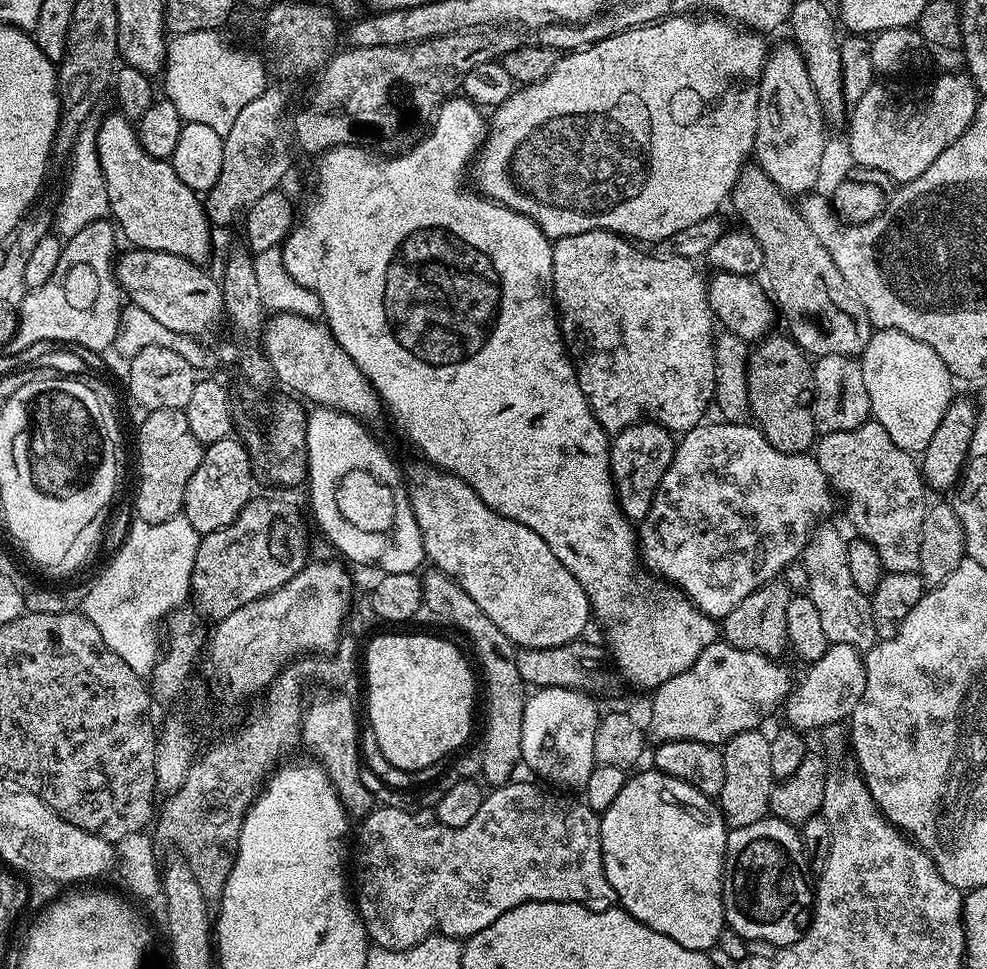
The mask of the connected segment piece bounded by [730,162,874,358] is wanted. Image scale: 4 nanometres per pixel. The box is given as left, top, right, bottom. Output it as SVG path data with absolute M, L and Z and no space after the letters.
M755 162L745 163L732 187L730 205L762 250L760 284L774 301L779 315L780 312L784 315L787 331L801 352L812 358L859 357L874 331L868 313L856 301L838 266L808 223L783 199L780 189Z

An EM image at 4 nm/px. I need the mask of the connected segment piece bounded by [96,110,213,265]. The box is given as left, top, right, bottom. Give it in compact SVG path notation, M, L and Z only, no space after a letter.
M116 110L108 117L105 115L96 130L96 149L106 182L108 211L123 239L125 236L130 242L129 245L144 248L148 252L169 252L186 258L192 264L203 265L208 251L212 248L213 229L210 227L208 213L204 210L201 197L179 180L168 160L159 160L144 152L133 121Z

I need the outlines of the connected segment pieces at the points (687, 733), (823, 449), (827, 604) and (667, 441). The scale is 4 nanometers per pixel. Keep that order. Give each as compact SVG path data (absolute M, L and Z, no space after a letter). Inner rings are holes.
M717 642L710 646L706 646L706 650L702 650L702 654L699 658L697 658L686 671L677 676L670 676L666 683L655 689L653 696L656 697L652 700L652 732L657 736L655 739L660 742L665 740L693 740L694 742L706 742L707 744L723 746L727 744L728 739L736 732L751 732L759 729L761 727L760 723L771 714L772 707L774 707L776 703L779 705L781 701L789 695L789 692L790 684L788 688L788 668L784 664L779 664L779 662L776 661L776 658L769 658L763 652L751 652L750 650L736 648L733 644Z
M869 422L854 430L821 435L814 448L814 459L828 477L833 493L844 499L848 520L856 531L853 533L878 550L885 573L917 571L922 564L920 535L926 511L926 485L917 461L912 461L913 453L894 446L880 424Z
M817 527L808 537L802 553L802 563L808 572L806 595L818 606L822 630L826 630L829 644L845 644L857 650L867 650L877 643L878 629L872 623L869 597L854 586L848 565L848 546L836 528Z
M641 422L631 424L611 437L608 450L608 470L616 489L618 503L625 516L643 521L662 474L668 469L674 451L674 436L660 424Z

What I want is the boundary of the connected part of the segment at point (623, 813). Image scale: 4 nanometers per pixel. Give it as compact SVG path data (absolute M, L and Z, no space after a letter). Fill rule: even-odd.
M655 770L647 771L640 772L637 776L629 775L625 779L622 790L618 790L618 796L614 798L614 802L610 802L610 806L600 816L600 845L606 878L616 892L619 907L629 912L638 922L650 926L650 930L658 930L658 934L666 934L666 938L674 938L674 942L678 942L678 946L686 946L686 950L708 952L719 945L720 935L724 933L726 927L724 923L724 855L730 829L725 824L724 814L713 797L694 790L694 786L673 776L667 776Z

